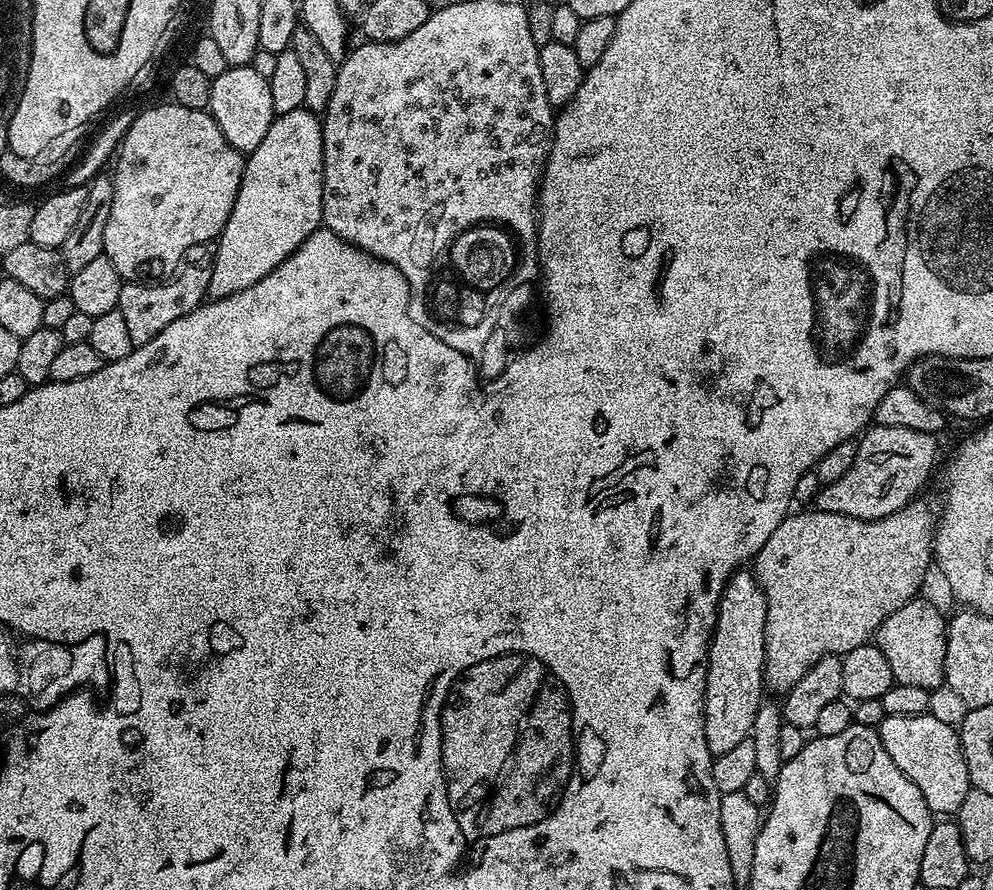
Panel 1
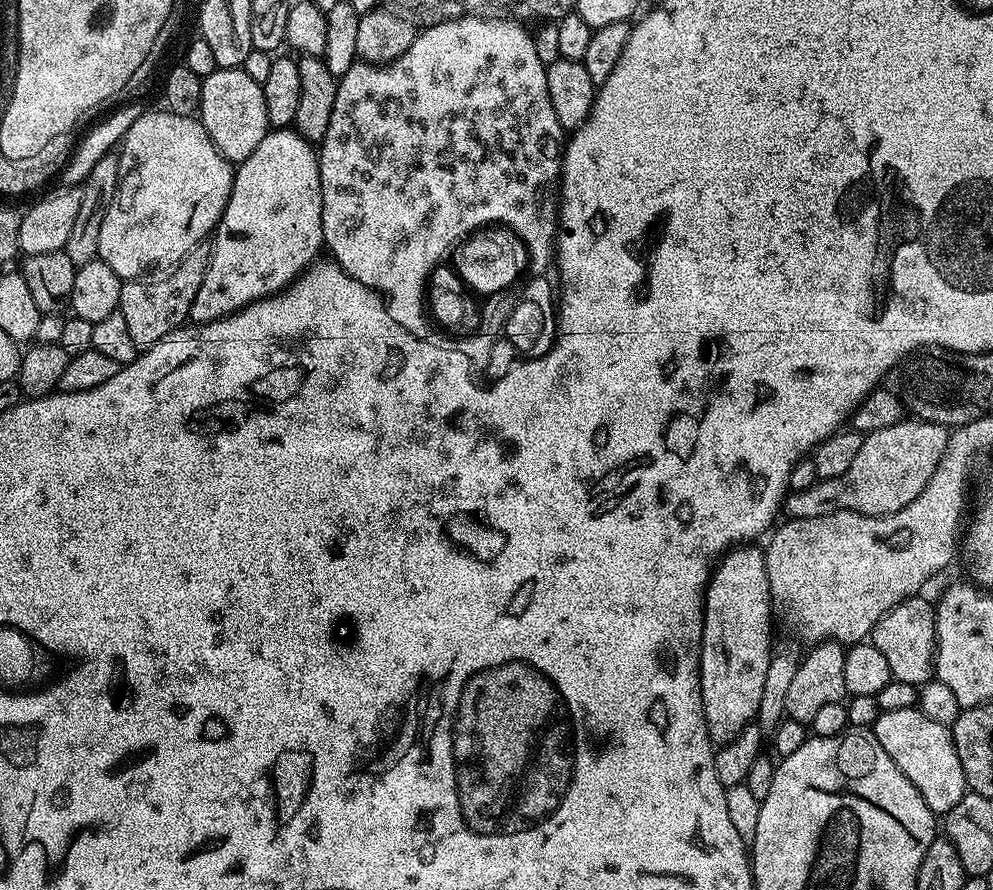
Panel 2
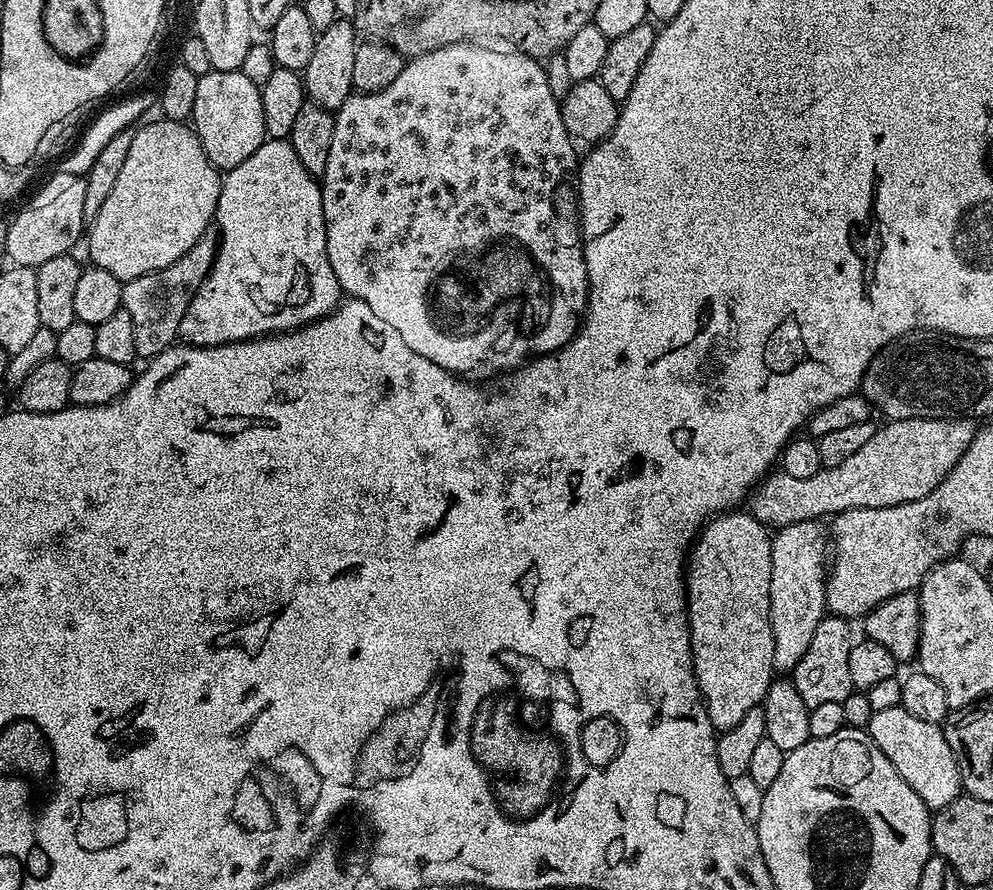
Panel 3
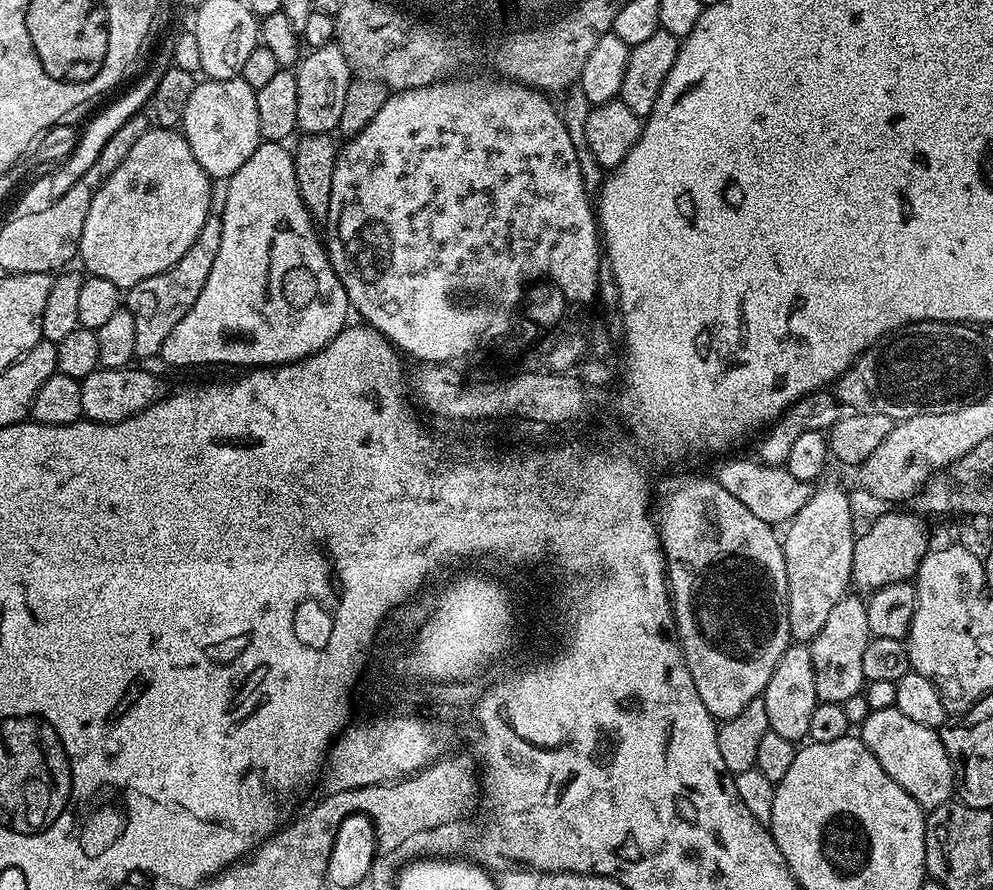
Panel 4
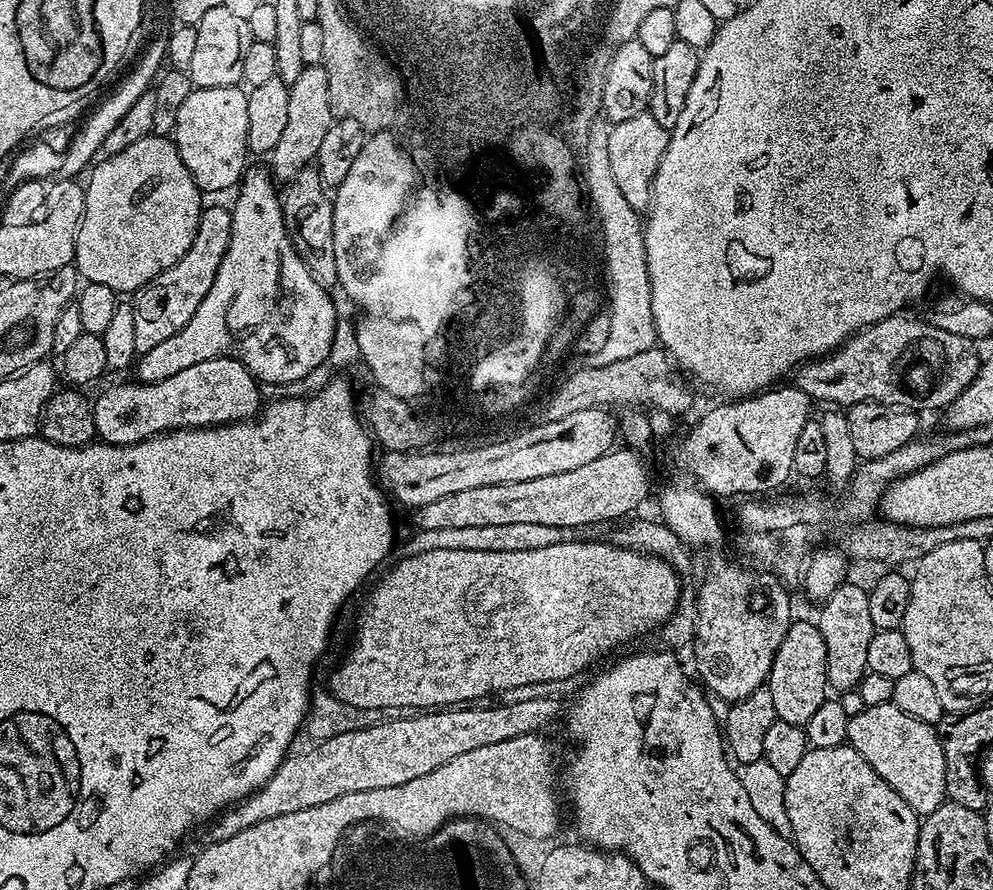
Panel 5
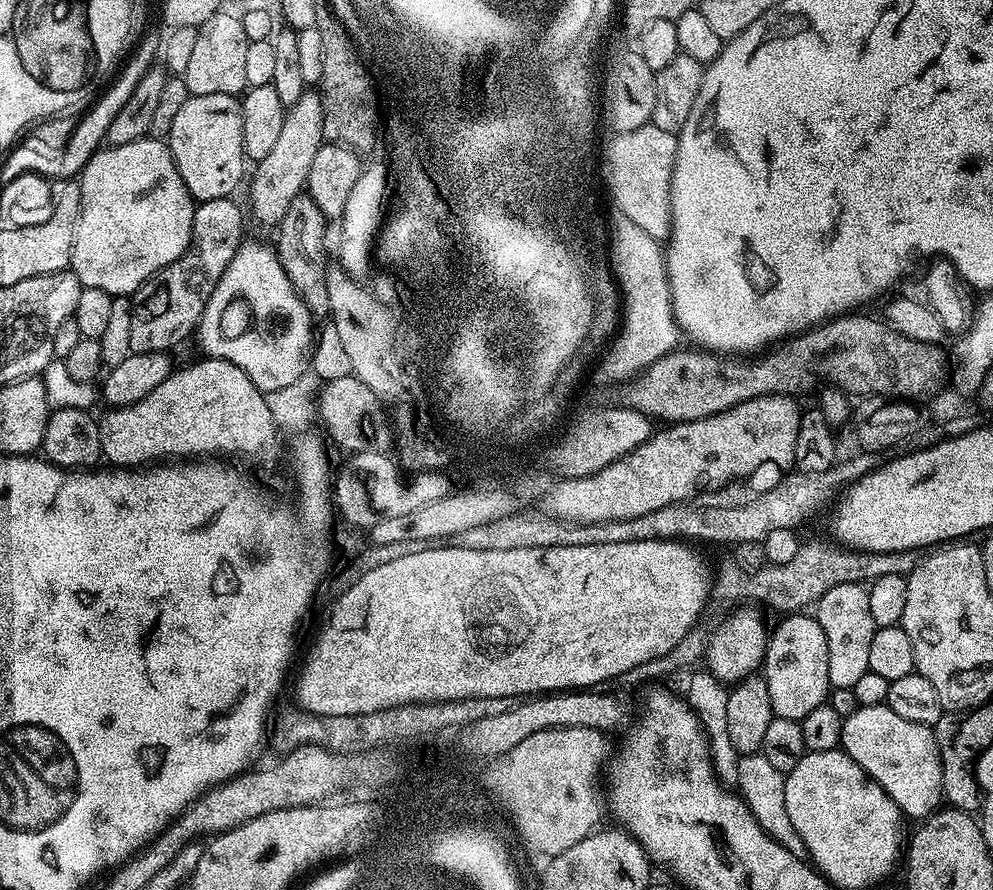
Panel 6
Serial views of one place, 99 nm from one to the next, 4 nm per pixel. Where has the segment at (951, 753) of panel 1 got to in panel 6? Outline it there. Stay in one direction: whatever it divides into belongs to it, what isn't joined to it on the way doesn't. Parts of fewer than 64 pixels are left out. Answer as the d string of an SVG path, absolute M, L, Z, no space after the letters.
M887 703L865 708L857 707L854 714L844 717L840 748L847 756L854 758L858 766L862 766L862 770L871 780L878 782L878 786L886 790L886 794L900 807L905 817L913 816L916 822L920 822L941 807L944 800L942 758L938 750L936 733L929 725L901 718L899 714L894 714L894 710L888 708Z

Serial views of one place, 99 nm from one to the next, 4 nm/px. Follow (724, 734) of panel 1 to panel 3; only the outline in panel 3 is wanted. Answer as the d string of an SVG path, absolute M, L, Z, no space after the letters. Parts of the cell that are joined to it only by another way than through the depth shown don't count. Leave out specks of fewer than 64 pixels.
M733 510L718 516L713 516L700 529L698 539L693 543L686 561L686 591L688 593L688 629L692 635L692 665L700 694L704 698L704 708L713 728L723 730L730 726L738 726L749 710L761 707L768 687L774 679L774 631L771 630L770 616L770 578L771 578L771 548L773 533L768 525L757 520L748 510Z

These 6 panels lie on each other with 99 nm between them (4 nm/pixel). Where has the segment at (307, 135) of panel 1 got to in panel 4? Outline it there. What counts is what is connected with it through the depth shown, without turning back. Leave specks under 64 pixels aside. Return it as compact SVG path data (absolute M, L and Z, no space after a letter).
M262 142L250 158L246 158L243 166L238 166L234 175L226 181L228 189L224 192L224 212L219 213L222 222L222 247L218 249L218 258L214 258L214 266L210 269L210 278L206 278L206 286L202 286L202 294L186 310L186 318L170 330L170 338L162 342L159 359L165 360L172 368L188 368L191 364L241 364L241 369L251 370L254 368L267 368L274 364L294 364L297 360L305 360L313 356L318 350L322 350L342 329L349 323L350 305L348 295L338 278L338 274L328 261L328 250L325 241L316 233L317 221L313 220L308 208L302 202L302 194L298 190L298 178L294 174L294 162L292 152L284 149L285 145L280 142Z

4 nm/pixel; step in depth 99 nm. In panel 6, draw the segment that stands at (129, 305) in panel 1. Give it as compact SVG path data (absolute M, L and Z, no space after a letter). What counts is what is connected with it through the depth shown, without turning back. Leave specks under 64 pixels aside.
M214 198L213 200L202 200L197 203L194 210L194 222L192 223L192 237L188 243L188 248L181 254L181 256L174 262L170 262L170 266L166 266L162 270L158 270L141 288L131 297L132 301L132 317L130 318L130 346L133 352L166 352L171 353L172 348L176 348L188 335L195 333L200 326L200 319L206 310L208 299L214 294L214 290L218 286L218 282L222 278L222 274L226 274L226 270L230 266L234 254L240 248L240 245L245 243L246 236L244 236L244 216L246 220L246 212L235 204L235 199L232 198Z

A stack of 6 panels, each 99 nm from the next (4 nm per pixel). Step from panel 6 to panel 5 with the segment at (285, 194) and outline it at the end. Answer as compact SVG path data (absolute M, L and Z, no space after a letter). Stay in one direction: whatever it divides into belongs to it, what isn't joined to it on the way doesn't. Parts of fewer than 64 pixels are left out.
M305 66L302 74L291 84L289 112L286 121L286 130L282 133L282 142L274 146L270 153L270 171L277 181L293 180L298 170L309 167L318 154L318 146L322 146L322 138L330 130L334 122L330 102L330 82L323 66Z

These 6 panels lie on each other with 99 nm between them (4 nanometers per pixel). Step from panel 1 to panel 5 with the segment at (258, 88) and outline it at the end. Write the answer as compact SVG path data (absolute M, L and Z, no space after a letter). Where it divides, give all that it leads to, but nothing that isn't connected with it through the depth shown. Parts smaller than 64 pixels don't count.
M193 87L178 110L174 143L201 193L224 192L239 185L250 160L246 142L248 92L243 87Z

